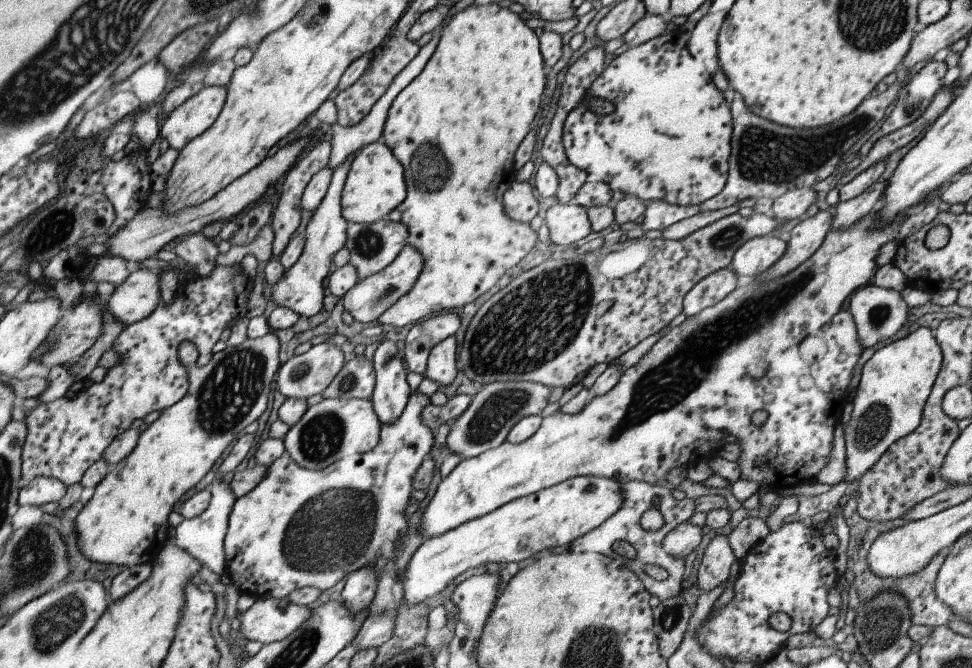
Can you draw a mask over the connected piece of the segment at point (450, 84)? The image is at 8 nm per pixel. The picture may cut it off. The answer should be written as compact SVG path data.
M489 3L483 6L470 5L455 15L446 18L441 37L433 55L425 64L421 73L403 88L402 92L392 101L387 117L381 132L381 140L390 149L393 157L401 164L403 168L403 179L406 187L406 196L403 202L396 209L401 214L398 221L408 233L406 244L411 246L422 257L423 266L414 286L401 296L388 310L385 310L377 320L381 328L399 327L415 322L415 320L424 317L428 313L447 312L455 310L477 301L497 280L513 268L531 248L538 245L536 232L531 230L528 223L513 221L506 216L502 204L503 194L512 186L515 181L513 176L513 154L519 146L519 142L525 138L525 135L532 129L532 122L539 110L541 95L545 86L546 69L543 65L538 50L538 39L533 30L525 24L525 16L519 16L511 13L508 8L499 8L495 3Z

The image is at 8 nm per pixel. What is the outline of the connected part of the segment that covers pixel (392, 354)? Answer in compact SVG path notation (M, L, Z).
M381 340L371 358L374 388L370 402L378 423L391 425L405 409L410 396L402 358L393 342Z

